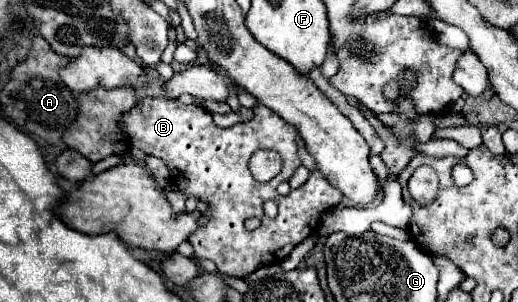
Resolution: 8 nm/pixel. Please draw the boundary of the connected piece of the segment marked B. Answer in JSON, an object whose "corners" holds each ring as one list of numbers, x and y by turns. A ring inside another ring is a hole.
{"corners":[[145,95,131,111,121,115,119,123,123,133,129,137,131,147,159,157,167,165,171,177,175,175,177,189,187,199,195,197,209,207,207,225,197,229,189,243,193,245,197,259,211,259,223,275,243,277,263,265,279,263,295,245,318,230,319,219,325,211,335,209,343,201,341,191,333,189,321,173,309,175,299,189,291,191,287,197,279,197,277,185,289,181,291,173,301,165,295,143,297,129,261,103,255,103,251,121,221,129,203,107,183,105,177,99],[259,149,277,151,283,159,281,173,267,183,255,181,247,167,251,155],[269,199,279,207,275,219,269,219,263,213,263,203],[249,217,261,219,261,225,253,231,247,231,243,225]]}

